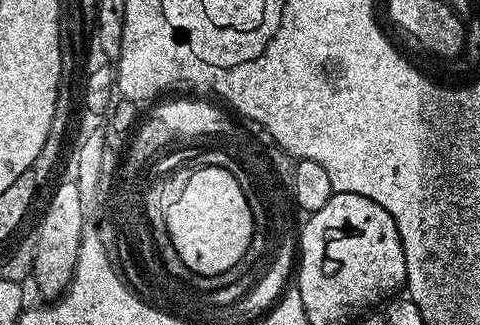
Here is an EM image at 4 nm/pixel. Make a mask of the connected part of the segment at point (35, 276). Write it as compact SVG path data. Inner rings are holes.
M75 182L61 184L53 192L45 213L41 216L41 225L35 230L34 264L31 275L32 283L37 283L39 291L45 298L56 298L69 289L71 278L79 258L79 246L83 234L87 231L85 224L87 209L80 204L79 186Z

